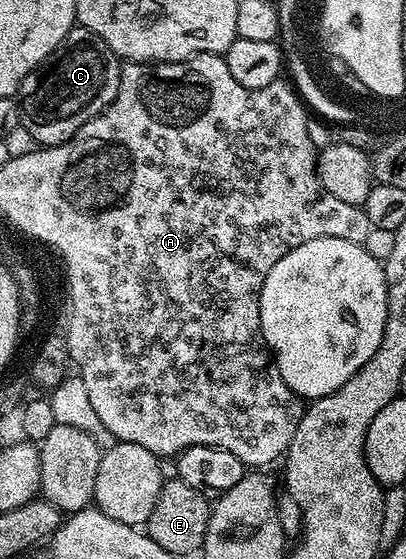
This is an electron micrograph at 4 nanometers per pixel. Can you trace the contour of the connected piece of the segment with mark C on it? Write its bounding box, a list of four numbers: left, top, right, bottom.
[17,26,120,146]

